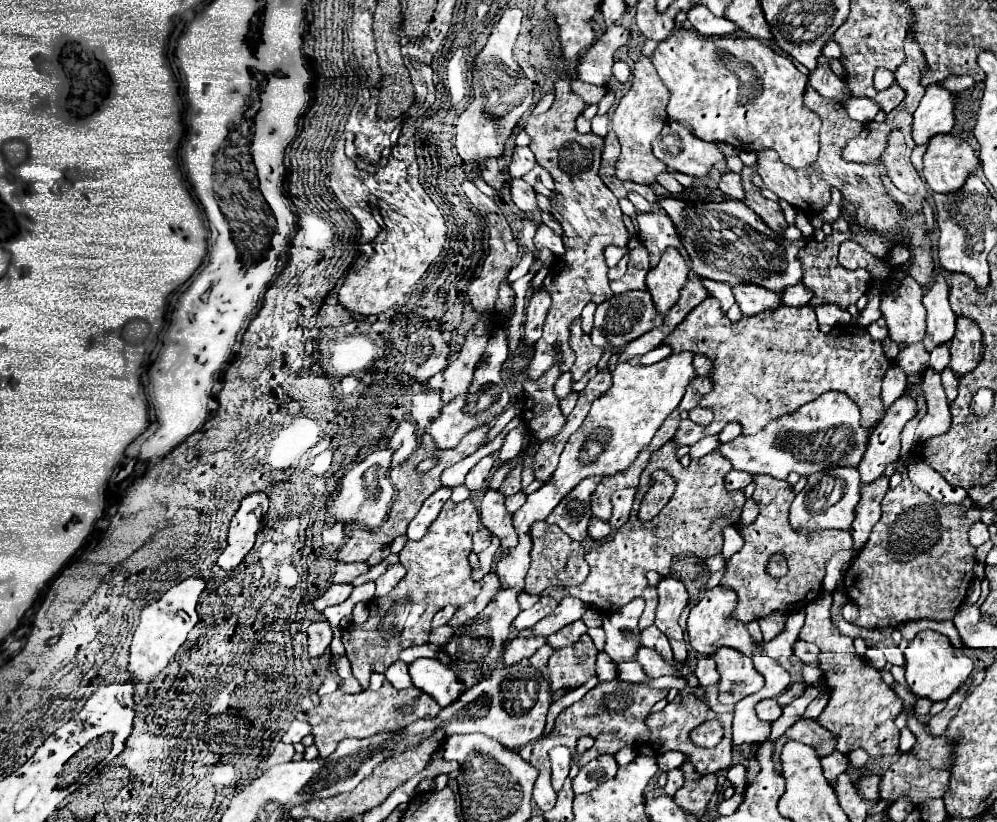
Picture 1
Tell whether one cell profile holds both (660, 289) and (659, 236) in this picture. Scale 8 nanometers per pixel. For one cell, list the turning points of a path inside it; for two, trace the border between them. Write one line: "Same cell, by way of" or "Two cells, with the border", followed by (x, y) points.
Two cells, with the border (651, 269), (654, 269), (659, 264), (663, 251), (668, 248), (677, 249), (687, 259)

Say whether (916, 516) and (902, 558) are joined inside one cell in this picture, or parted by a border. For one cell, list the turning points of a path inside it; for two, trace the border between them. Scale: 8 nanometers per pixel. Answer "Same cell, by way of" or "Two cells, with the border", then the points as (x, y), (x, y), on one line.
Same cell, by way of (913, 538)

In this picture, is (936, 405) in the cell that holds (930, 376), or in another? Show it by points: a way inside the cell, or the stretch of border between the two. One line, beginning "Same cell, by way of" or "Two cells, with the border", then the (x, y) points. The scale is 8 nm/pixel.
Same cell, by way of (930, 391)

